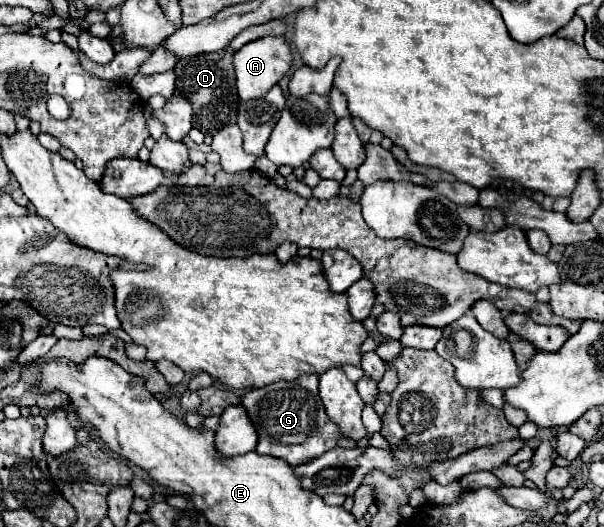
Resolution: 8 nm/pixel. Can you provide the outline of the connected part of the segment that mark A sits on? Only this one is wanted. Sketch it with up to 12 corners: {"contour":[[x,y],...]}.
{"contour":[[261,37],[233,55],[243,101],[265,97],[291,67],[283,37]]}

